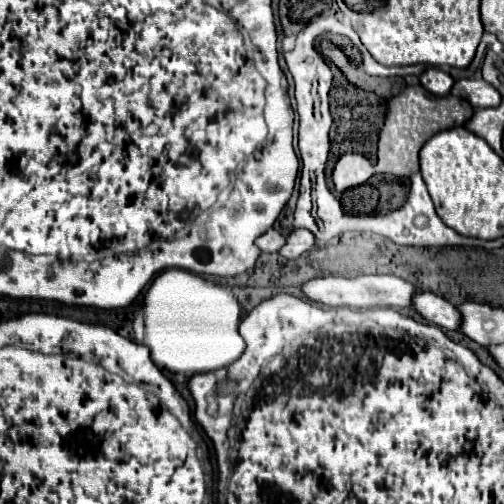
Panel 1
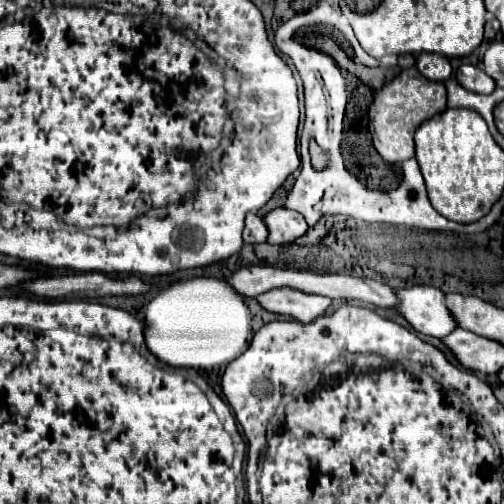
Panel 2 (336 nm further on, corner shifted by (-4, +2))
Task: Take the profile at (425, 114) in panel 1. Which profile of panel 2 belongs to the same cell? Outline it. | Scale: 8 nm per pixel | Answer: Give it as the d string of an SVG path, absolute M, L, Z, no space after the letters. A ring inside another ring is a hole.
M416 68L402 70L390 84L386 84L380 92L374 94L374 102L368 112L368 130L372 134L374 148L378 150L378 154L388 164L398 164L414 158L414 132L430 116L438 116L448 108L446 98L448 92L444 82L432 82L428 78L422 78Z

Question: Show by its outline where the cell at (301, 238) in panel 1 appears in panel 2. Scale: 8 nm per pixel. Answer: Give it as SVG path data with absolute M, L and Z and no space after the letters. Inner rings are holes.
M276 208L276 210L272 210L270 214L266 214L264 222L266 222L268 230L270 230L268 242L270 244L278 244L278 246L292 244L294 240L298 240L300 236L304 236L306 230L308 230L308 224L302 218L302 214L292 212L288 208Z

